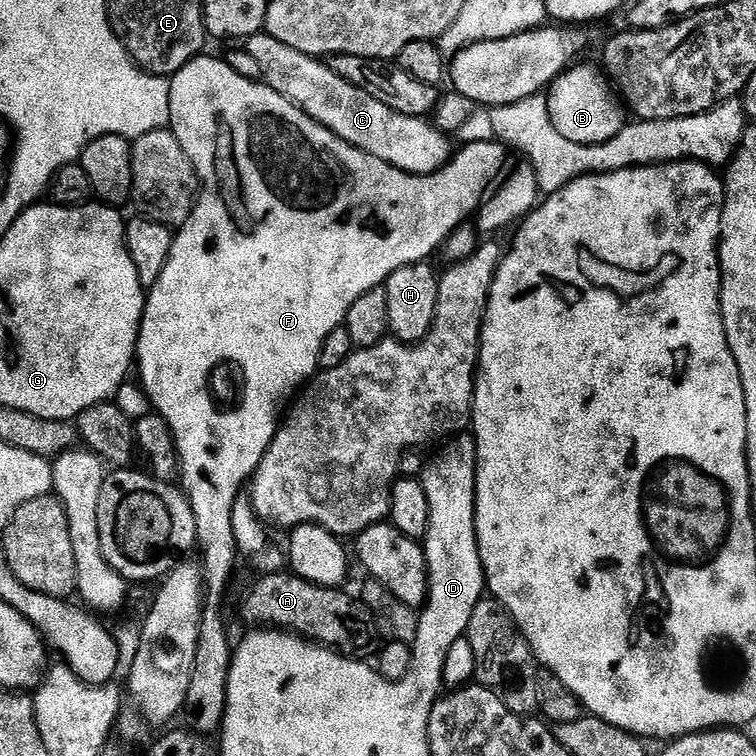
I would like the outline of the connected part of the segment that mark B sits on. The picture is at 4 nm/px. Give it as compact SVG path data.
M576 64L569 67L550 84L546 95L547 110L554 128L575 144L592 148L603 146L610 138L616 137L626 123L623 101L597 65L594 67Z

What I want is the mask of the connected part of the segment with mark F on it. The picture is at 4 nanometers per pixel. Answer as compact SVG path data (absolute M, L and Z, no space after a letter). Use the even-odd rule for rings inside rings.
M208 55L197 56L189 64L182 66L182 70L178 70L170 80L170 130L176 135L182 150L186 150L194 166L196 176L200 179L200 195L196 198L190 218L175 233L172 253L162 270L162 278L158 278L156 285L147 293L134 357L138 372L140 368L144 392L148 395L149 402L156 407L153 408L155 415L167 422L176 443L178 477L180 476L181 480L179 483L192 507L199 551L204 551L204 613L200 619L198 650L194 670L190 674L190 690L186 690L186 702L182 713L187 730L203 738L210 737L211 732L216 734L223 729L228 701L228 675L234 648L231 643L228 645L228 628L224 625L224 591L232 580L232 571L235 570L236 558L238 559L234 531L231 530L231 510L234 508L235 500L245 491L252 473L262 462L270 442L276 436L278 421L282 416L280 403L283 402L284 396L295 397L317 375L322 346L328 335L343 325L350 306L354 306L354 302L358 302L362 294L381 287L388 276L394 274L394 270L427 261L428 255L435 248L436 251L443 249L448 237L467 221L464 219L471 212L473 215L484 203L490 189L501 179L500 171L504 168L504 160L500 156L484 157L479 156L476 150L460 150L464 152L457 151L448 165L440 171L429 176L411 176L409 172L398 170L382 162L380 158L374 158L350 146L345 140L314 122L302 109L294 106L294 102L282 98L282 94L275 92L268 84L242 78L242 74L236 73L227 59L215 60Z

